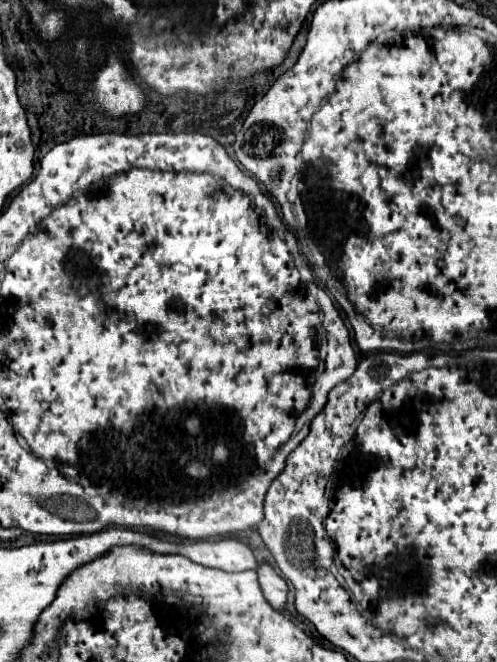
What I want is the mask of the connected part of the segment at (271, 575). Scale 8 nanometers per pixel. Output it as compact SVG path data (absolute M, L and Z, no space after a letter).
M262 562L262 564L258 564L258 582L260 582L260 588L262 588L266 600L272 606L276 606L276 610L284 610L286 594L288 594L284 578L280 578L270 564Z

